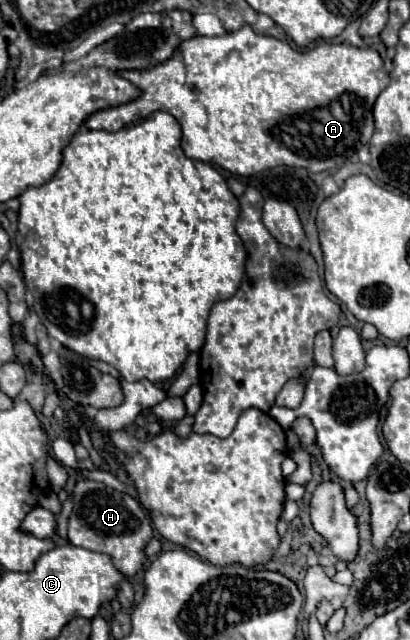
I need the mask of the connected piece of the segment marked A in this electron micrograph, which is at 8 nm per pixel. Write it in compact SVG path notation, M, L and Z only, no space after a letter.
M243 26L225 36L195 36L185 40L181 48L153 70L121 72L127 80L143 90L139 100L129 104L95 112L85 126L91 130L121 130L149 112L163 110L175 116L181 124L181 146L187 158L203 160L221 166L239 176L253 176L273 166L307 168L309 172L325 172L343 166L361 146L365 146L375 130L373 104L391 82L389 72L373 48L359 48L351 44L319 42L313 48L291 48L271 36L261 36Z

